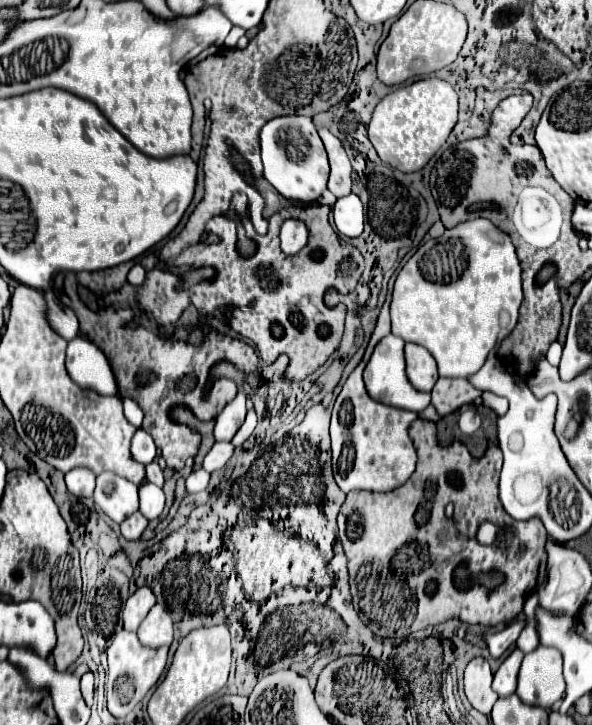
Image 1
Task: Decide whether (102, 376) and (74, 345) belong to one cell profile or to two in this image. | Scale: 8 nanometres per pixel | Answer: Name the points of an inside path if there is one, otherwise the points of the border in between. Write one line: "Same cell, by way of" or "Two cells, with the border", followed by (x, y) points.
Same cell, by way of (87, 358)

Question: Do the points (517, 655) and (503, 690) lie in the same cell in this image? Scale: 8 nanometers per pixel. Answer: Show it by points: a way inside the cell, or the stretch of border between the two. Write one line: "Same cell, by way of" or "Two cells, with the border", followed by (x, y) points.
Same cell, by way of (508, 682)

